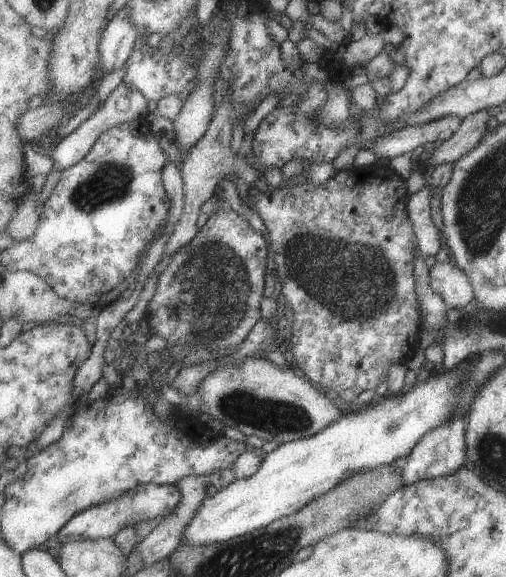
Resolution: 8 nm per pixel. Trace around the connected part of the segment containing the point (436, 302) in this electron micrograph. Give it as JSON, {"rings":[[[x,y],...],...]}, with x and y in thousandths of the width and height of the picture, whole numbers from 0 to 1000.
{"rings":[[[820,430],[818,477],[824,516],[830,539],[834,539],[834,567],[842,572],[872,572],[887,532],[868,511],[854,504],[848,482],[850,464],[842,461],[838,451],[832,435]]]}

